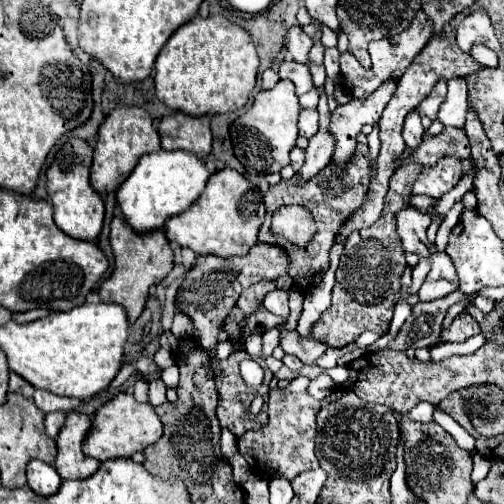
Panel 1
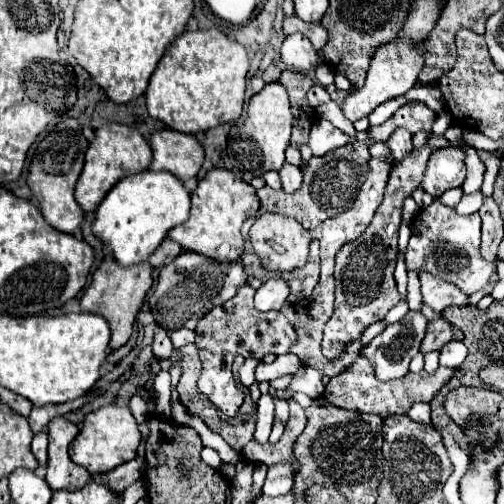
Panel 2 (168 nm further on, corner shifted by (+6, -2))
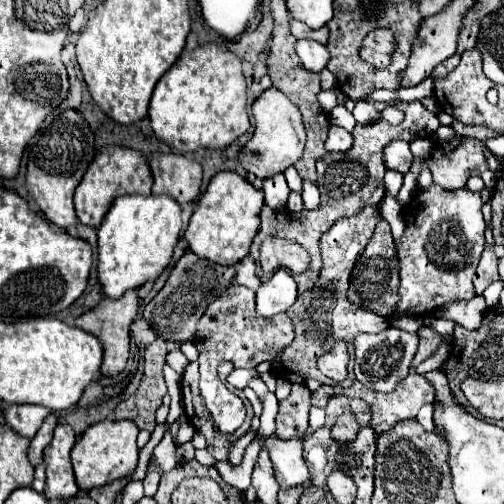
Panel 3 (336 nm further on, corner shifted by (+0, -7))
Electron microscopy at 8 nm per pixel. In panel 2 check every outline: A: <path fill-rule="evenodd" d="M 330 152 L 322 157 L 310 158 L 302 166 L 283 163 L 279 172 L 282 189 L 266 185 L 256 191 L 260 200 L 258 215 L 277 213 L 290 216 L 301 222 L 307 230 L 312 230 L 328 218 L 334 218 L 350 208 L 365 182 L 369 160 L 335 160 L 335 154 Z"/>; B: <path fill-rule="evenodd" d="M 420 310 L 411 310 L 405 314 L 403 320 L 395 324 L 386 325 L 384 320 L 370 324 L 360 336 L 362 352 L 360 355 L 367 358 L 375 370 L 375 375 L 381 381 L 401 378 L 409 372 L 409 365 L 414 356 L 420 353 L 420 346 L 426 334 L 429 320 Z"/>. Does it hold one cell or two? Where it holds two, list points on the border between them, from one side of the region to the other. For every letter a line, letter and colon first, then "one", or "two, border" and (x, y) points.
A: two, border (301, 166), (302, 179), (300, 186), (291, 192), (282, 189)
B: two, border (387, 325), (374, 337), (362, 347)

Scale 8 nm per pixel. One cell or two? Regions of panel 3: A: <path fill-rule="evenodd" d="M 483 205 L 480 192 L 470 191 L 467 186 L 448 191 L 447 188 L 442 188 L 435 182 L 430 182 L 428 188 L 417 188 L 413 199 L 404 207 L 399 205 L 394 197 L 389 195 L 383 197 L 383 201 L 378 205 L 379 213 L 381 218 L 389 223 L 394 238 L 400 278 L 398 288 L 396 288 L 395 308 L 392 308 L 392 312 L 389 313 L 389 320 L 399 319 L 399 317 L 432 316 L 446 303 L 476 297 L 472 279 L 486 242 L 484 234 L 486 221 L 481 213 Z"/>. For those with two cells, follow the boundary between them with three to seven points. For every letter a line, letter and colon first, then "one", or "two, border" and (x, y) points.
A: two, border (403, 207), (401, 212), (404, 220), (404, 229), (396, 246)

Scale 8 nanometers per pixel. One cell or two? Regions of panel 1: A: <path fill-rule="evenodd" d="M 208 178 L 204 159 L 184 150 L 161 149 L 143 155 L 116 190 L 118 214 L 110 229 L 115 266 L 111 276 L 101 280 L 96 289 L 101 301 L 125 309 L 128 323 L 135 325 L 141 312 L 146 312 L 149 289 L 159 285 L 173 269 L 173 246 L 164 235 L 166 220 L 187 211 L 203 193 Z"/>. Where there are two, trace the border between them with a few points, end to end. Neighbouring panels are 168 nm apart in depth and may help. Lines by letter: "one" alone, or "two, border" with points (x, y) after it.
A: two, border (118, 214), (137, 233), (150, 232), (156, 229), (163, 231)

